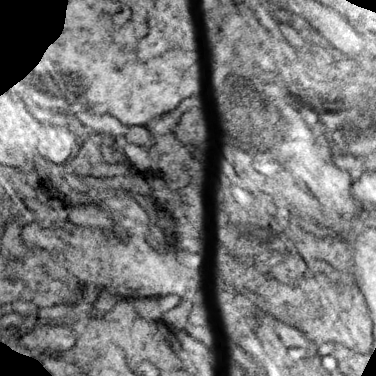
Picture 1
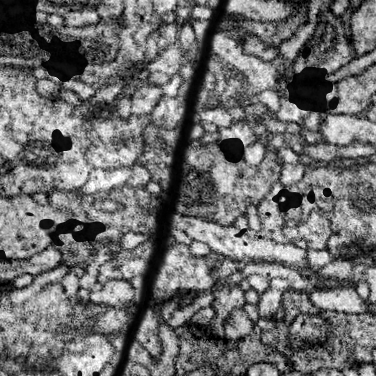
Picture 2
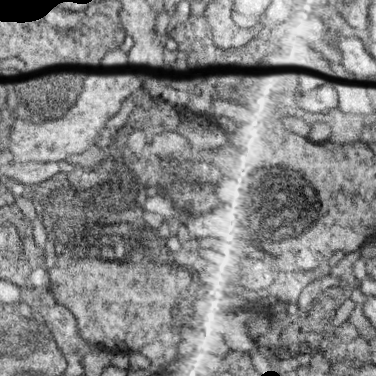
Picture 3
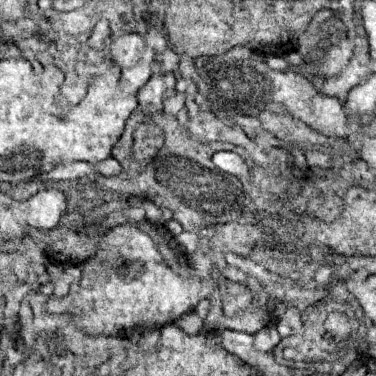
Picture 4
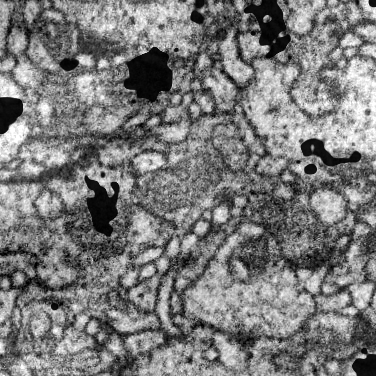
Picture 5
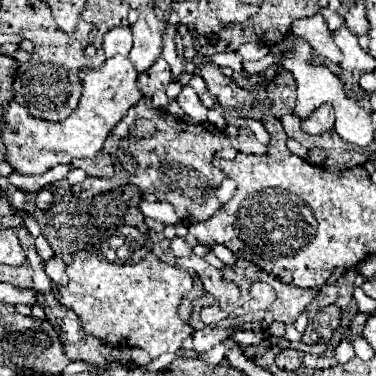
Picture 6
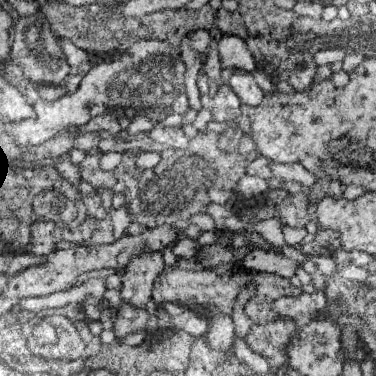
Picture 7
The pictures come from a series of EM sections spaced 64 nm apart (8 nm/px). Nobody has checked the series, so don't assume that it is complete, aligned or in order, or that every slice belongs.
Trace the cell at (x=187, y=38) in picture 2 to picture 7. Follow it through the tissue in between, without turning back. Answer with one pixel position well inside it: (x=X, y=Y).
(x=199, y=41)

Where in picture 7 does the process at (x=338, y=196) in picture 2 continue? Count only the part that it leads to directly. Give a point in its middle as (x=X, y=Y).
(x=4, y=198)

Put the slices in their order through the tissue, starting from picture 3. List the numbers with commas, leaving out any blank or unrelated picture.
3, 6, 5, 4, 1, 7, 2

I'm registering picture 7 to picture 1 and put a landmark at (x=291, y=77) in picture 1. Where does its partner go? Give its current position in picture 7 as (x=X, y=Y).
(x=133, y=37)

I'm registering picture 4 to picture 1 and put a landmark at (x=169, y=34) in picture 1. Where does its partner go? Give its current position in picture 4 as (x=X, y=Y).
(x=82, y=69)

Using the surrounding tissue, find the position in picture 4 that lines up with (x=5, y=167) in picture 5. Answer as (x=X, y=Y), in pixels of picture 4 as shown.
(x=370, y=167)

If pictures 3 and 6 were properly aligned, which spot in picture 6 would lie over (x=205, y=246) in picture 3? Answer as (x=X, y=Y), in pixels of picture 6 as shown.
(x=205, y=249)

